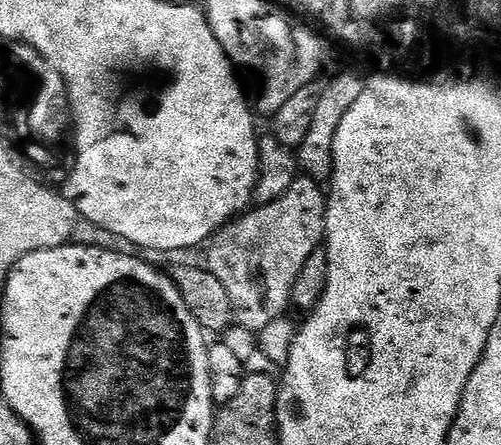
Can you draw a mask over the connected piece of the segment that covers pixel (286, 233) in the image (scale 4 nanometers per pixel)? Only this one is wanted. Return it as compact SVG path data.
M300 177L290 187L285 188L281 197L271 203L264 203L247 210L241 217L226 224L213 236L210 247L208 270L220 281L231 297L234 306L255 323L258 329L266 327L283 314L282 311L292 303L294 286L306 262L322 246L326 237L326 201L328 195L317 178Z

